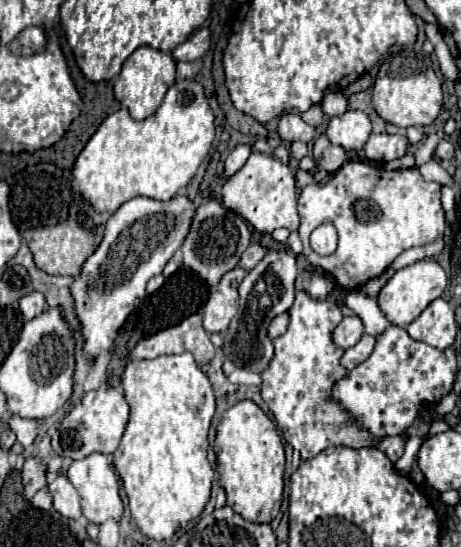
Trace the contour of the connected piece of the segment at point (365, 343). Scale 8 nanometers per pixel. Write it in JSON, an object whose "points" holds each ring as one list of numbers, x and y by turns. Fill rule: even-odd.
{"points":[[364,335,354,347,348,347,344,351,344,355,340,357,340,365,344,369,354,369,354,365,362,363,374,349,374,337,372,335]]}

